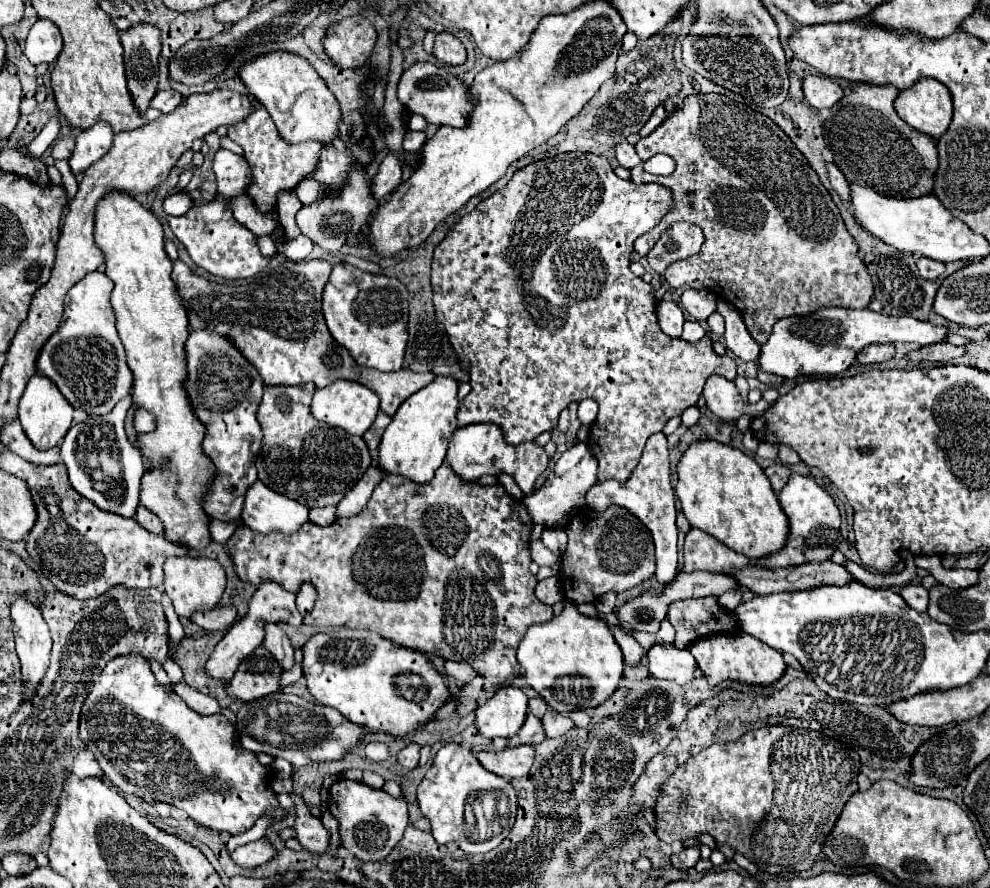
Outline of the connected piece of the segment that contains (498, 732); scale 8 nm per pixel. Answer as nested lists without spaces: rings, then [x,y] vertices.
[[[516,685],[502,687],[492,699],[476,709],[476,727],[486,739],[512,737],[524,725],[528,697]]]

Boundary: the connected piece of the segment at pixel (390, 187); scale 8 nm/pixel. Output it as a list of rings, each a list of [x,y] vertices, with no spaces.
[[[388,153],[388,155],[382,159],[380,167],[378,167],[378,173],[376,173],[376,175],[372,177],[372,181],[370,181],[370,185],[372,185],[372,187],[376,185],[378,191],[370,187],[370,193],[372,193],[372,197],[374,197],[376,201],[380,201],[380,199],[384,199],[384,195],[392,193],[392,191],[398,187],[400,181],[402,181],[402,169],[400,169],[398,157],[392,155],[392,153]]]

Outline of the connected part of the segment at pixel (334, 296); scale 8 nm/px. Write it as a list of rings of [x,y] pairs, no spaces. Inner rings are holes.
[[[338,263],[332,269],[332,275],[324,287],[322,293],[322,311],[326,325],[332,333],[332,337],[350,351],[354,361],[364,367],[372,367],[378,371],[398,371],[404,361],[404,351],[408,343],[408,333],[406,333],[406,323],[408,323],[408,291],[406,287],[386,275],[372,275],[364,273],[348,263]]]

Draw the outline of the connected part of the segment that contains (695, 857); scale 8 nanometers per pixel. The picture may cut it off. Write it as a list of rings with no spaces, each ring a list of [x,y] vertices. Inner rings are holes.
[[[686,847],[686,849],[682,849],[682,853],[672,855],[670,861],[672,861],[672,865],[676,869],[688,871],[688,869],[692,869],[700,861],[700,849],[698,847]]]

